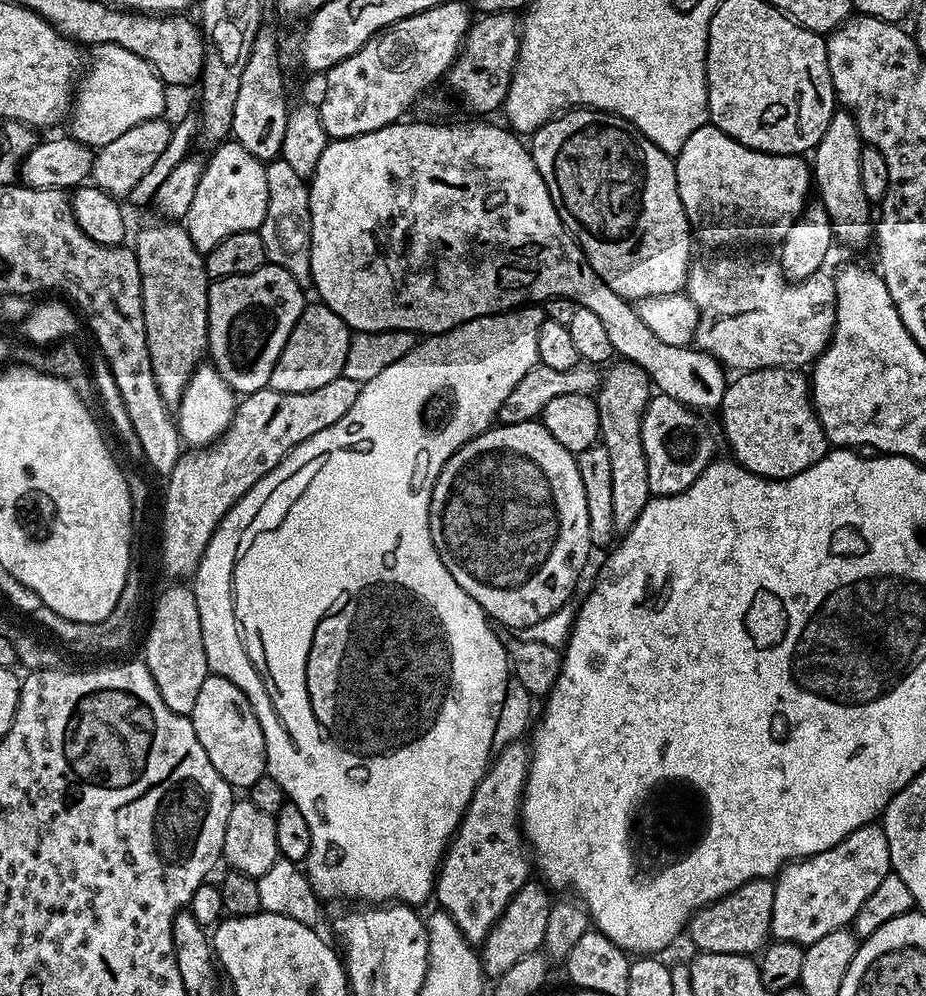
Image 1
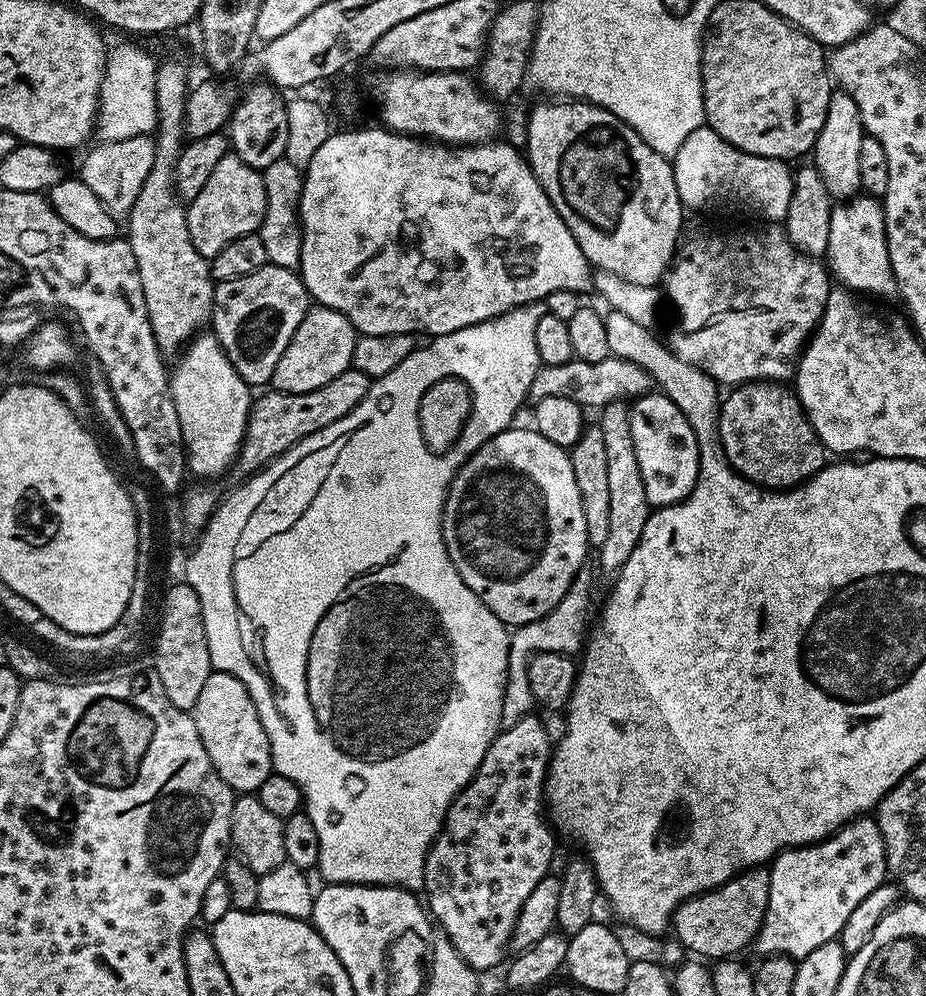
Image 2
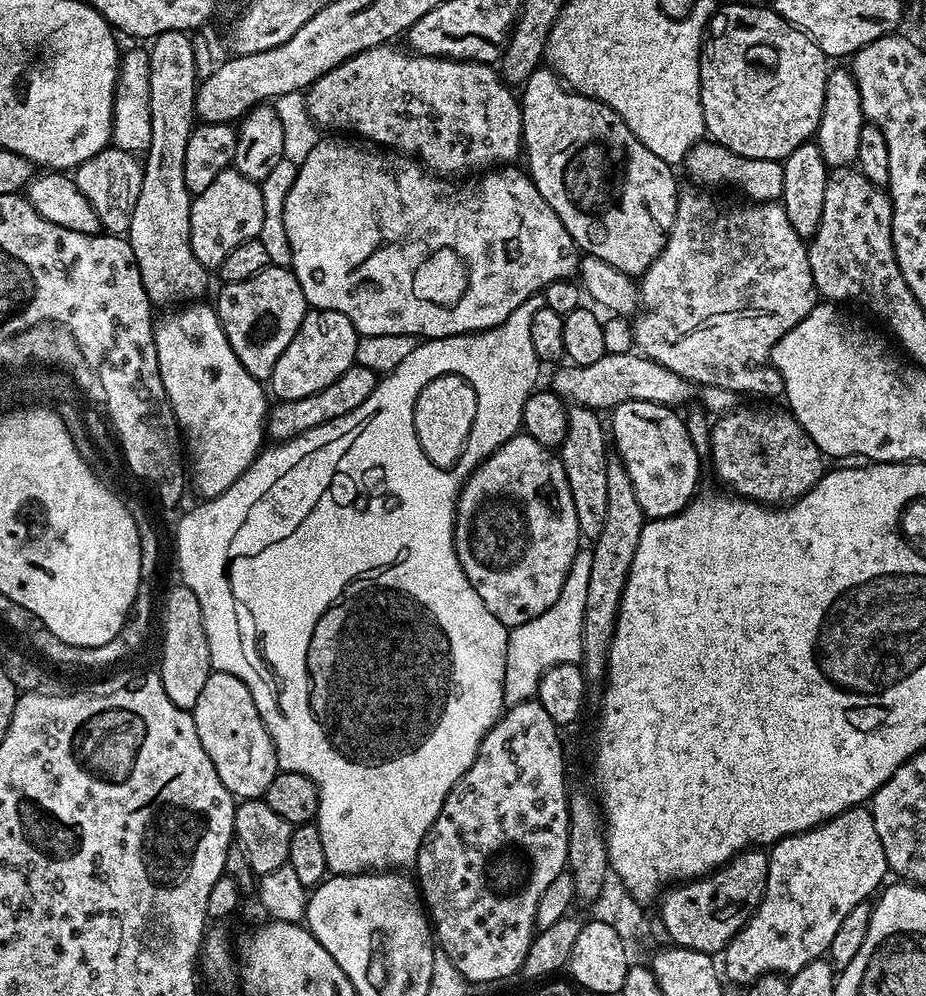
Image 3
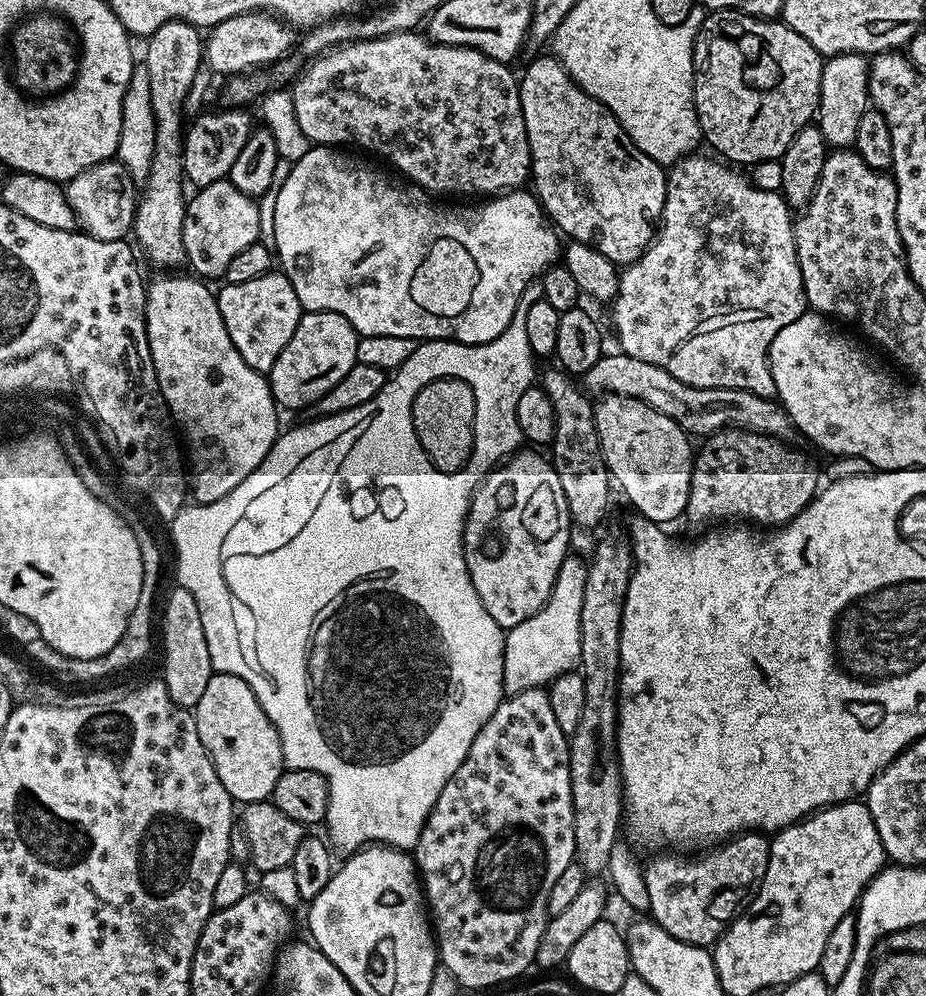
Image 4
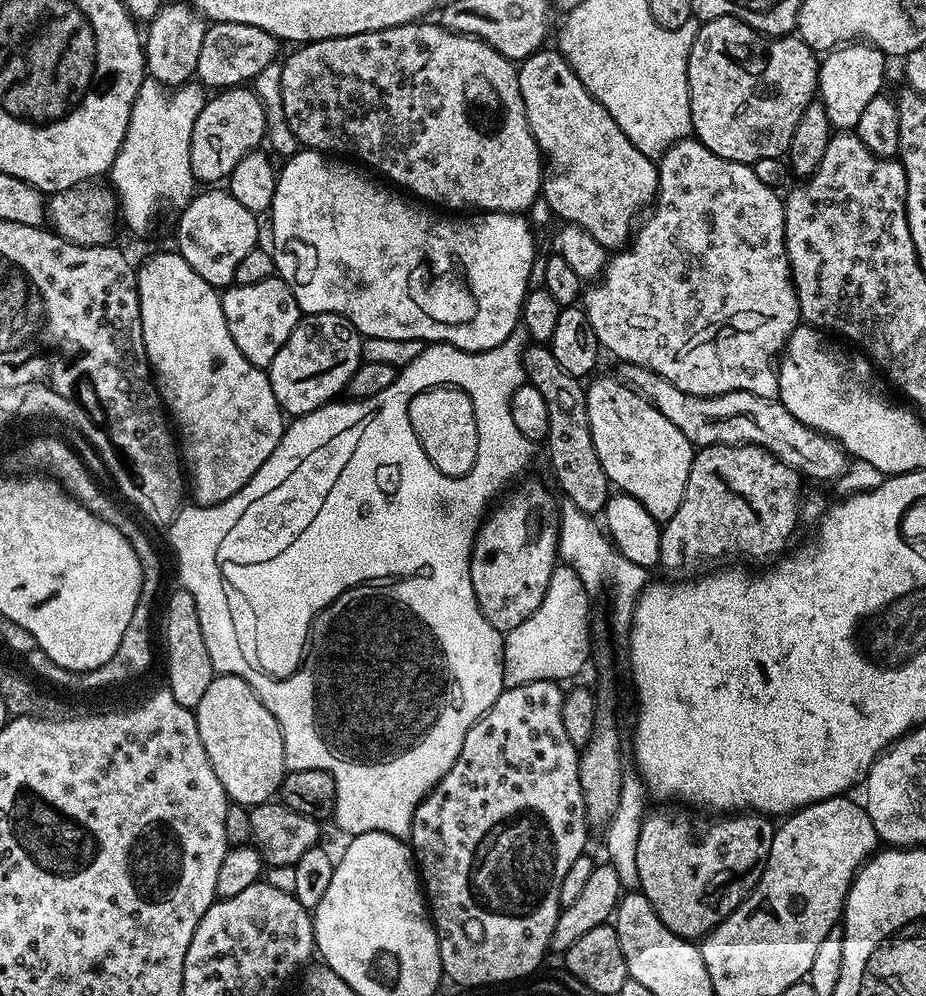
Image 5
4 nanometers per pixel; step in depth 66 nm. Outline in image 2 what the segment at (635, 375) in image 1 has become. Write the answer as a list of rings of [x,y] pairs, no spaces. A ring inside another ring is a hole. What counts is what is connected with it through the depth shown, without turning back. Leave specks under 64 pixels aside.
[[[615,400],[612,404],[605,404],[598,412],[598,426],[606,442],[607,480],[610,490],[610,531],[606,534],[606,542],[602,542],[598,550],[598,556],[601,570],[609,574],[619,572],[626,558],[630,558],[630,554],[634,552],[634,546],[638,546],[650,511],[646,486],[642,486],[642,470],[638,470],[638,458],[634,455],[634,440],[630,438],[629,411],[629,405],[625,401]]]

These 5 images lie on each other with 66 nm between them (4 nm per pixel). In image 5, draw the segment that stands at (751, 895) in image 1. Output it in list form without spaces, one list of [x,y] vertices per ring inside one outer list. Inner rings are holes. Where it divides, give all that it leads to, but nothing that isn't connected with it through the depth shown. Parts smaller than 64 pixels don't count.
[[[668,806],[656,807],[660,808],[645,815],[638,834],[638,888],[673,934],[696,942],[715,930],[751,894],[770,858],[776,828],[763,814],[720,814],[707,824],[683,807],[673,807],[673,812]]]

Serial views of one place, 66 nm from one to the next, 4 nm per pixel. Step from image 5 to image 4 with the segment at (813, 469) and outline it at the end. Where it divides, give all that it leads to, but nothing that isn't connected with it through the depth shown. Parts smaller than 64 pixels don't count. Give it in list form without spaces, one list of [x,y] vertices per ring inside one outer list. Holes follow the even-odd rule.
[[[605,354],[590,370],[583,373],[582,384],[589,393],[629,396],[646,402],[654,410],[666,414],[693,437],[707,438],[713,432],[721,432],[726,427],[744,428],[748,432],[761,432],[763,436],[787,437],[794,425],[788,413],[775,399],[765,398],[741,388],[695,388],[662,370],[662,366],[650,366],[639,358],[623,354]]]

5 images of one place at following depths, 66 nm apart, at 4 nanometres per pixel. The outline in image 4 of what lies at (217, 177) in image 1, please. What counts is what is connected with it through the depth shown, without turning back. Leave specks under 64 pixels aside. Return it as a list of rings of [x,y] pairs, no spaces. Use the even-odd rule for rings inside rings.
[[[227,178],[208,184],[187,201],[182,222],[184,258],[197,277],[223,277],[226,266],[246,246],[260,240],[260,206]]]

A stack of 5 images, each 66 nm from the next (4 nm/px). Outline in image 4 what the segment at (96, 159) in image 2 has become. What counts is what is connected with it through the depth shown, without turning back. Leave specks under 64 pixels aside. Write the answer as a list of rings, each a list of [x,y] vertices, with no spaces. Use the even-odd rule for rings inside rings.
[[[119,159],[103,160],[82,170],[82,174],[63,185],[63,190],[70,210],[74,210],[77,225],[89,236],[103,240],[123,240],[132,232],[138,188]]]

